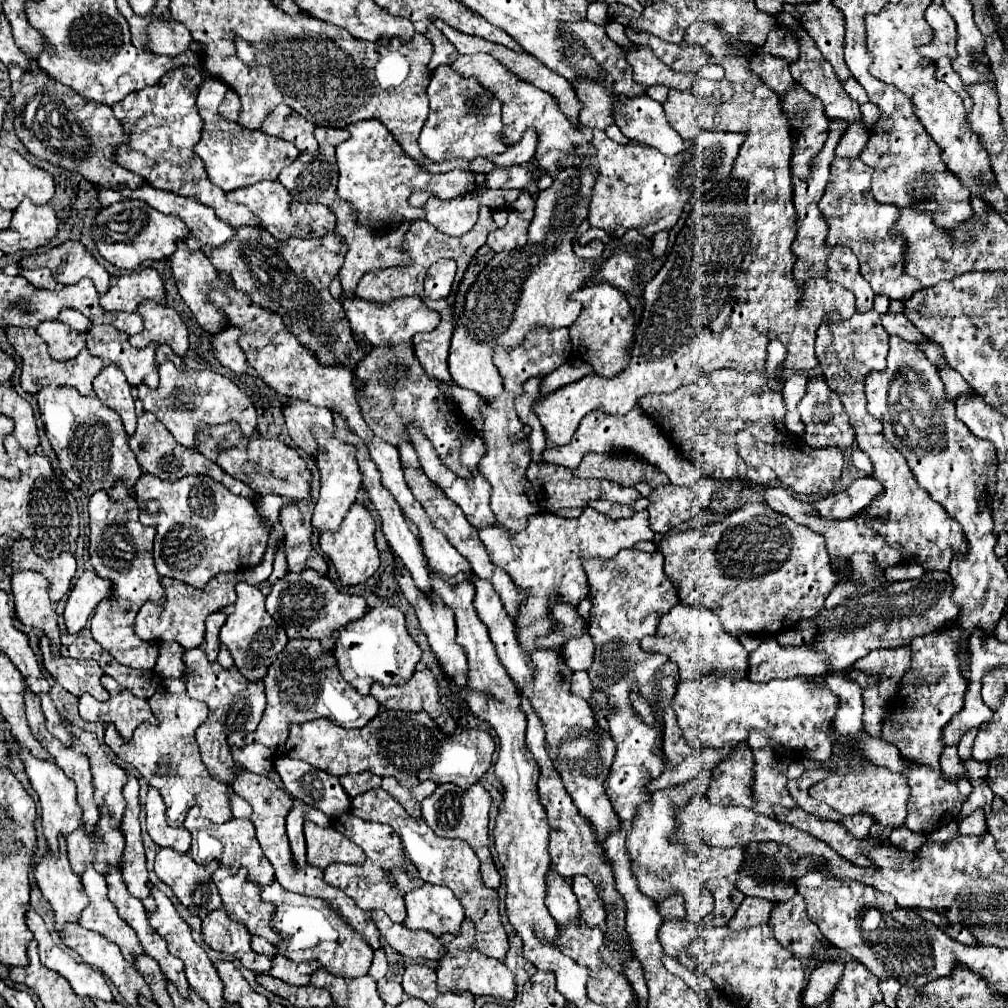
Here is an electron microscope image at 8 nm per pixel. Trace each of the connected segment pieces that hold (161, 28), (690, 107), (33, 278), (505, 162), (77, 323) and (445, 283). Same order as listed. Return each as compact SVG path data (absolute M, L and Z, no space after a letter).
M170 17L160 19L160 23L154 23L148 29L148 49L152 53L176 57L184 53L192 41L188 29Z
M670 89L668 101L664 103L664 111L668 123L684 139L694 139L696 133L702 129L702 119L696 119L696 103L688 103L686 91Z
M20 267L20 275L24 279L28 279L32 285L36 285L36 289L54 289L52 285L58 285L48 269L32 269L32 271L28 271L28 269Z
M528 129L528 131L524 133L524 137L520 139L520 143L508 147L508 149L506 149L504 153L500 153L500 155L488 157L488 161L492 161L496 167L514 167L514 165L528 163L528 161L534 157L536 143L538 143L536 131L534 131L534 129Z
M64 307L62 313L56 317L56 321L62 321L62 323L66 323L68 327L72 327L76 331L88 331L92 327L92 323L88 323L88 319L80 311L70 309L70 307Z
M440 259L432 264L424 280L424 290L430 299L446 299L450 295L457 265L452 259Z

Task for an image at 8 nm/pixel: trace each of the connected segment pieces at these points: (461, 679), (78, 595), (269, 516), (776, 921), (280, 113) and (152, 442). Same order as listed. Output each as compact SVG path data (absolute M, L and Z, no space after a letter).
M396 559L394 577L396 577L396 583L398 583L400 591L404 593L404 597L408 599L408 603L414 607L416 617L418 617L418 621L420 621L420 627L422 627L422 631L426 633L428 643L430 643L430 647L432 647L436 659L440 661L440 665L444 667L444 671L454 677L454 683L464 689L466 683L468 683L468 663L466 663L464 647L460 647L460 645L456 643L456 625L454 625L452 609L450 609L450 607L444 607L444 603L440 603L440 597L438 597L434 591L432 591L432 599L436 599L436 603L428 603L428 595L420 595L420 589L412 583L412 577L404 571L404 565L400 563L400 559Z
M84 571L82 577L70 591L66 609L64 609L64 623L68 633L80 633L96 605L112 595L112 583L98 577L94 571Z
M264 495L258 499L258 513L264 515L264 519L274 527L280 517L280 507L286 505L284 497L278 495Z
M800 893L784 903L776 903L768 925L774 927L774 939L798 957L808 957L824 951L824 937L820 935L820 929L808 919L806 903Z
M278 105L272 113L268 113L260 131L294 143L302 153L314 153L318 149L318 143L314 139L314 125L288 105Z
M144 413L138 417L138 427L136 427L136 435L130 437L130 449L134 451L140 467L144 473L150 473L150 475L158 475L158 479L164 479L164 481L176 481L176 479L184 479L188 475L208 475L216 481L220 481L228 491L232 491L234 495L240 495L240 497L248 497L248 499L254 499L254 491L250 487L246 487L246 483L226 475L220 467L216 467L212 461L204 459L204 455L200 455L196 449L186 449L182 447L174 437L172 433L152 415L152 413Z

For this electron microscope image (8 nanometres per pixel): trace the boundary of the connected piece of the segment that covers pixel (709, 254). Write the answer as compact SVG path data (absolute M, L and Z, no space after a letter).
M696 21L696 23L692 23L692 25L688 27L684 39L686 39L688 43L696 43L696 45L700 45L702 49L706 49L706 51L710 53L710 59L712 59L710 63L718 63L718 65L722 65L722 67L726 69L726 79L730 81L732 91L736 93L736 95L732 97L732 101L740 101L740 113L738 113L738 125L736 125L736 127L724 127L724 131L738 131L738 133L744 133L744 135L746 135L746 141L740 145L736 163L734 163L734 167L732 167L732 175L728 175L728 177L724 177L722 181L718 181L718 183L714 185L714 189L708 191L708 193L704 195L706 201L702 203L702 215L700 215L700 207L696 207L696 209L698 209L698 215L696 215L694 219L690 219L690 221L686 219L686 225L680 229L680 235L676 237L674 247L672 247L672 251L670 251L668 257L666 257L666 263L664 263L662 269L654 275L654 279L646 285L646 289L644 289L644 311L642 311L640 325L638 325L638 329L636 329L636 337L634 337L636 341L634 341L632 351L630 351L630 363L628 363L628 367L626 367L622 373L618 373L616 377L612 377L612 379L604 379L604 377L600 377L600 375L582 377L580 381L570 383L570 385L564 385L564 387L560 387L558 391L546 393L544 397L540 397L540 399L536 401L534 411L536 411L536 415L538 415L538 419L540 419L542 427L544 427L544 433L546 433L546 437L548 437L548 441L550 441L552 445L566 445L566 443L572 439L574 431L578 429L582 417L584 417L586 413L590 413L592 409L600 409L600 407L602 407L602 409L604 409L606 413L610 413L610 415L626 415L626 413L638 403L640 397L644 397L644 395L648 395L648 393L672 393L672 391L676 391L676 389L682 387L682 385L692 385L692 383L696 383L698 377L710 375L710 373L716 371L716 369L736 369L736 371L740 371L740 373L744 373L744 375L748 375L748 371L760 371L760 373L762 373L762 371L764 371L764 359L766 359L766 345L768 345L772 339L782 341L784 347L786 347L784 369L790 369L790 371L810 371L810 369L816 369L816 367L818 367L818 359L816 359L816 355L814 355L814 341L816 341L816 329L820 327L822 317L824 317L826 313L834 313L834 311L836 311L842 319L850 319L850 315L854 315L854 311L856 311L856 307L854 307L854 293L848 291L848 289L844 289L842 285L830 283L828 279L812 279L812 281L806 283L806 291L800 293L800 291L798 291L798 285L796 285L796 281L794 281L794 277L792 277L792 267L794 267L794 263L796 263L796 257L794 257L794 253L790 251L790 245L792 245L794 235L796 235L796 231L794 231L794 229L796 229L796 209L794 209L794 203L792 203L792 175L790 175L790 171L788 171L788 163L790 163L790 155L792 155L792 135L790 135L790 129L788 129L788 119L786 119L784 113L782 113L780 99L776 97L776 93L774 93L772 89L768 89L756 75L752 75L752 73L748 71L748 55L750 55L752 51L756 51L756 49L754 49L754 47L748 47L748 45L740 45L738 41L726 39L724 35L720 35L718 27L712 25L710 21L708 21L708 23L706 23L706 21Z

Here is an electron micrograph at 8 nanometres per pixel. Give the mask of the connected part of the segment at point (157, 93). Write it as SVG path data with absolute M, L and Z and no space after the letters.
M176 67L156 85L114 103L114 115L128 135L128 143L116 149L116 163L122 163L122 167L128 167L128 171L144 177L144 181L152 187L198 199L206 207L212 207L216 217L232 223L234 227L260 227L258 217L252 215L248 207L226 201L224 191L210 183L202 159L194 153L194 145L198 143L202 131L202 119L196 109L196 95L192 95L190 89L200 87L202 81L204 79L200 79L200 71L196 71L196 67Z

